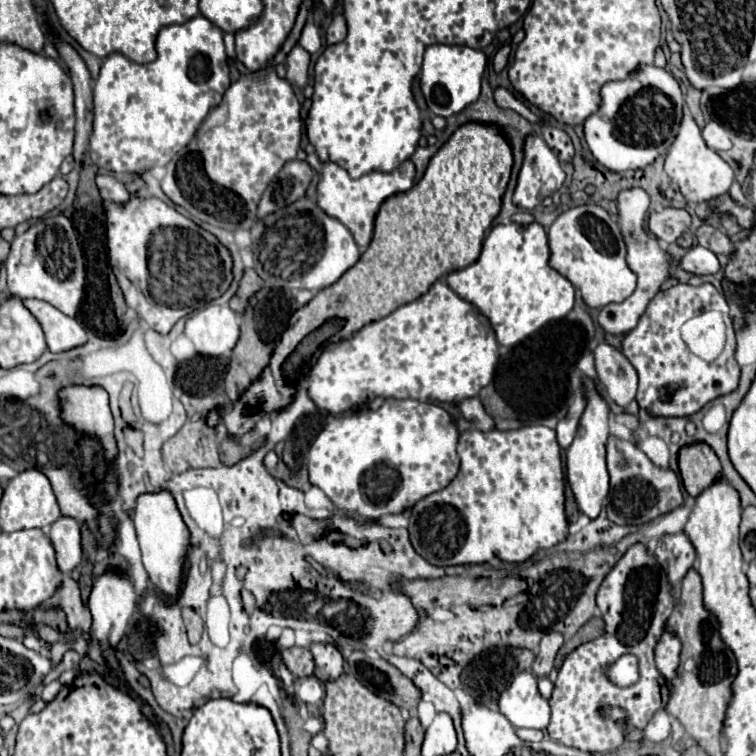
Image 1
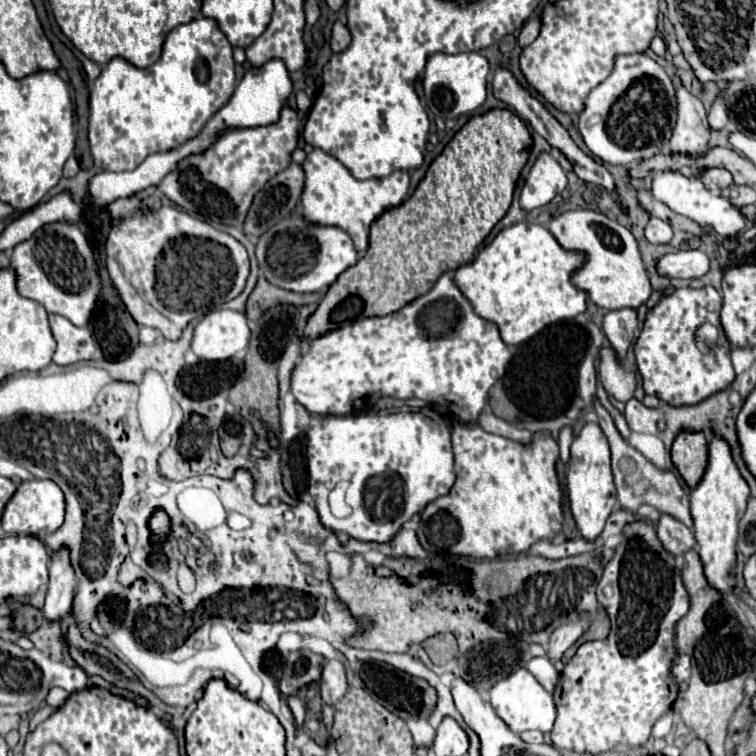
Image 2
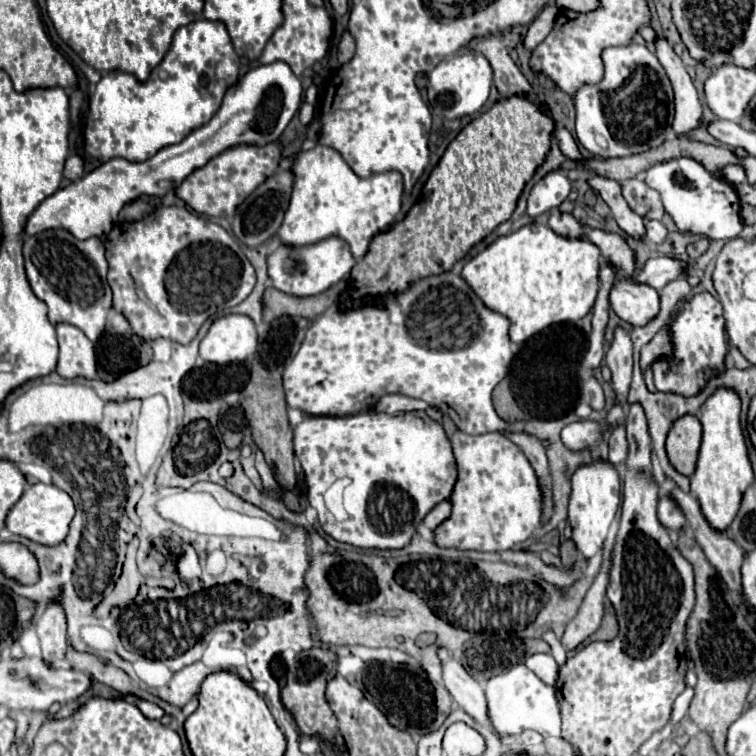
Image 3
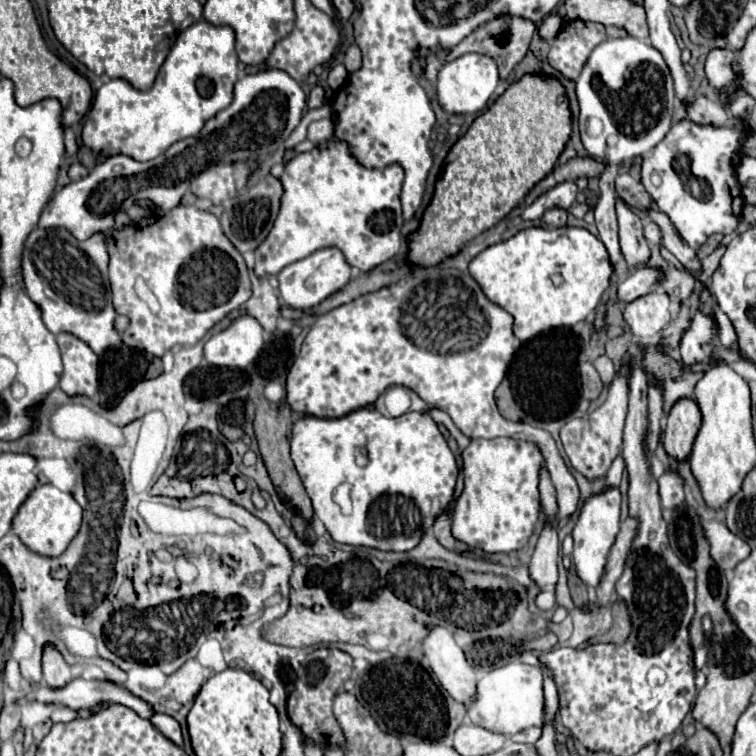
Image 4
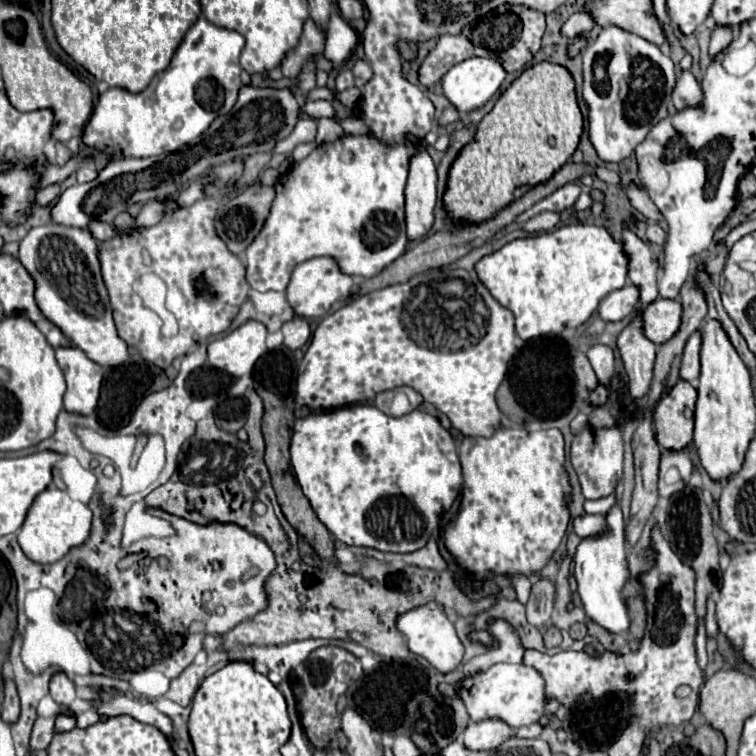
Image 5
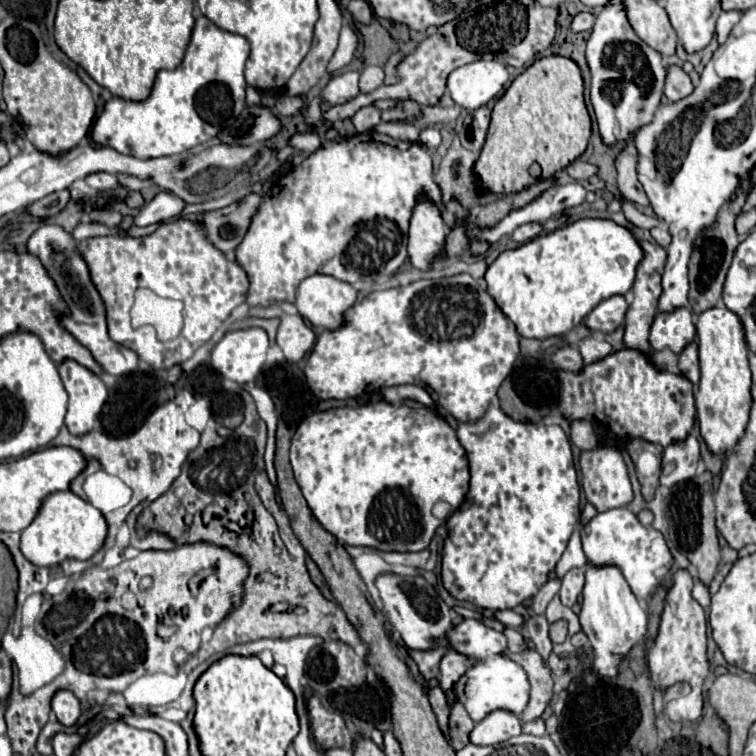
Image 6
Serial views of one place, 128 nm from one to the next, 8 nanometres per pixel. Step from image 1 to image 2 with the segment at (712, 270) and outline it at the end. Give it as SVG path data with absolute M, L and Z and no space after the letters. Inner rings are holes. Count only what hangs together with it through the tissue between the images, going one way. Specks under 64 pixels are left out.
M678 250L658 260L658 272L670 278L702 278L710 270L710 258L702 250Z

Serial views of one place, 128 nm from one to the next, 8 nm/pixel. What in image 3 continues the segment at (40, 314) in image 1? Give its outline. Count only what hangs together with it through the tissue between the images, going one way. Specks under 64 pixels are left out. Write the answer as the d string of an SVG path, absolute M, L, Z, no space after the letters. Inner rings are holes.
M56 324L60 356L56 372L62 378L94 378L96 376L96 352L94 344L72 324Z

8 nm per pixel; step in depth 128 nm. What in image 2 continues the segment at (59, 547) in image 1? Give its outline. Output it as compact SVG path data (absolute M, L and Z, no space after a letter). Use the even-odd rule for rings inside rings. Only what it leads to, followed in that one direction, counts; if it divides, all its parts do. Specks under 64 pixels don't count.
M60 548L52 554L50 562L50 584L44 604L46 620L58 622L70 612L74 588L76 588L76 578L74 578L74 568L70 564L68 548Z

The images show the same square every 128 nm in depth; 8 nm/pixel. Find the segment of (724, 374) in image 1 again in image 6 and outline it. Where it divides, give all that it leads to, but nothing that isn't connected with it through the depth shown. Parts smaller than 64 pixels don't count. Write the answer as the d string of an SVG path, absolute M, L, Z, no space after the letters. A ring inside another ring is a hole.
M696 342L688 344L688 346L684 348L684 352L680 352L678 368L680 368L680 372L682 372L692 384L698 384L698 380L700 380L700 370L698 370L698 346L696 346Z

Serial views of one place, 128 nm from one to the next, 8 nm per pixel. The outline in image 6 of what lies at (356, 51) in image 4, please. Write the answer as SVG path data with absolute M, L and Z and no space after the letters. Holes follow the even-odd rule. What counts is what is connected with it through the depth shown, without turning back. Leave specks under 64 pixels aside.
M366 66L360 72L360 92L372 92L384 82L384 70L380 66Z

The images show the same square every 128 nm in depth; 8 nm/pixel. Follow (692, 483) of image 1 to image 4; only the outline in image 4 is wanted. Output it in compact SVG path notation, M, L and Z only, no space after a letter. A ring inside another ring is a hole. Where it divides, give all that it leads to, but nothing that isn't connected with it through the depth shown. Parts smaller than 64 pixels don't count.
M678 400L668 414L668 424L664 430L664 450L678 462L686 462L692 452L692 444L702 424L702 414L694 400Z

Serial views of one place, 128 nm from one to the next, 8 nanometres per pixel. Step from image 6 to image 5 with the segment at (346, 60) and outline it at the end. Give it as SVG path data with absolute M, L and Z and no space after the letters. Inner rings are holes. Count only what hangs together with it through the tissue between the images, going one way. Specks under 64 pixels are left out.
M332 10L332 16L328 18L324 56L332 58L334 64L340 66L350 56L356 42L358 42L356 32L342 20L342 16L336 10Z

